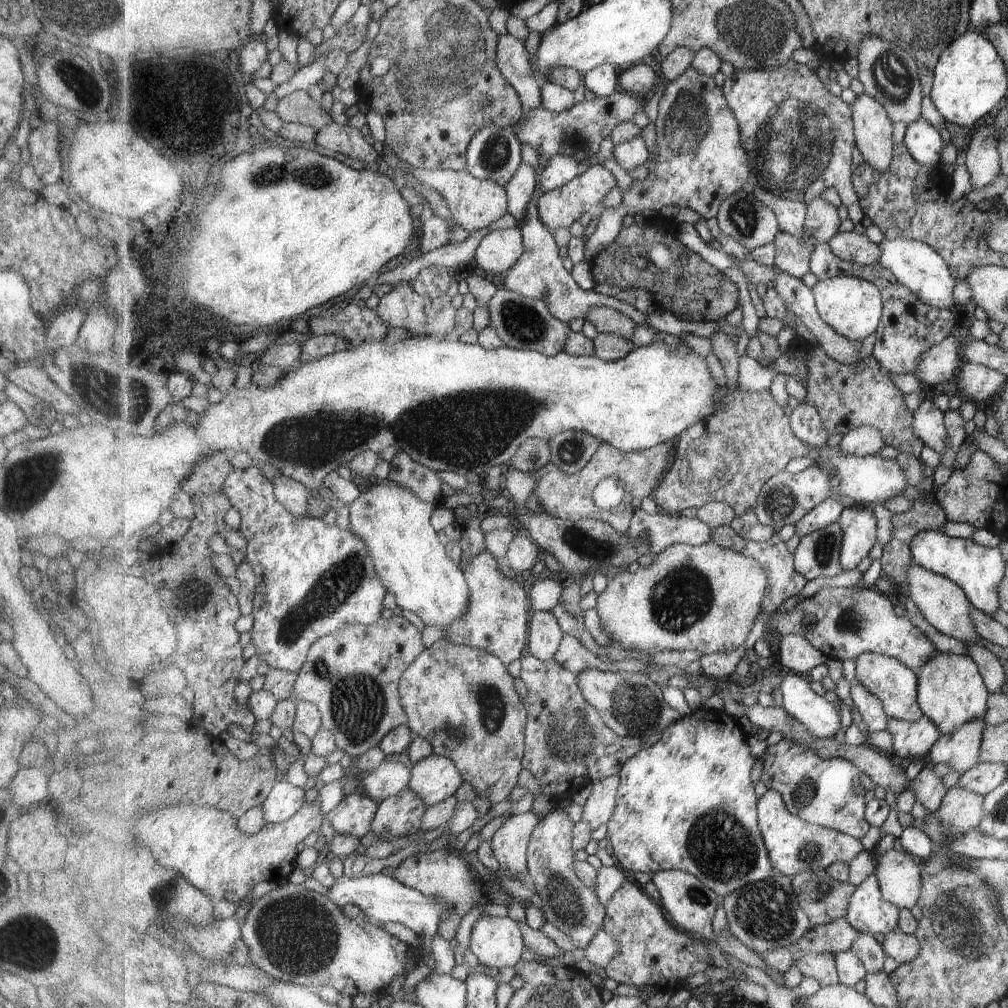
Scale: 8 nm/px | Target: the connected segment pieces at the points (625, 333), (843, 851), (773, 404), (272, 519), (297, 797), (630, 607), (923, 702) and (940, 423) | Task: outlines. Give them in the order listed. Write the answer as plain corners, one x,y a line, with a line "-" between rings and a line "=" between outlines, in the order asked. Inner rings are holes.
610,307
593,308
585,321
593,324
599,333
612,333
627,339
631,339
638,328
629,316
=
774,789
760,797
758,820
769,859
776,873
795,878
800,873
827,870
837,862
851,863
863,850
861,840
828,827
815,825
793,815
786,806
784,797
=
740,387
730,399
723,399
716,404
713,415
689,427
678,440
673,468
652,493
652,498
660,509
671,514
679,514
685,508
699,510
708,503
720,501
727,502
736,511
736,515
742,516
758,506
762,489
773,476
785,471
793,458
808,457
812,452
812,448
793,431
792,416
788,408
779,406
769,390
752,392
=
254,465
246,470
233,470
223,488
223,493
242,518
239,530
248,541
245,560
261,580
254,599
254,625
247,633
259,661
272,669
299,672
317,640
344,629
350,623
376,624
386,609
384,601
389,593
377,575
376,562
367,544
356,533
340,528
337,523
329,526
321,519
294,516
276,498
272,480
267,480
259,469
=
279,780
271,790
268,800
262,805
267,823
281,823
297,814
305,805
305,790
=
713,542
696,546
678,543
655,556
651,565
639,566
633,574
625,568
608,574
608,584
598,596
596,608
610,641
642,655
651,657
664,650
685,653
696,650
701,656
731,653
747,641
757,618
764,611
763,600
769,584
764,566
744,553
=
937,652
918,672
918,704
923,710
924,716
927,716
935,725
939,726
942,735
953,734
957,729
962,728
970,721
984,720
989,711
989,698
992,693
985,685
984,677
976,661
969,655
958,655
=
925,400
921,407
914,411
913,429
916,436
940,455
948,448
945,416
945,412
931,400

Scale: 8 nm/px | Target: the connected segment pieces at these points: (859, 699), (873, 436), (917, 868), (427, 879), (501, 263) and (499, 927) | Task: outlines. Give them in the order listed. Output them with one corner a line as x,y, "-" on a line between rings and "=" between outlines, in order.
857,678
851,682
851,698
854,706
862,715
862,725
869,733
877,733
888,730
890,717
885,712
883,702
871,694
=
860,427
845,435
839,446
840,450
847,455
867,457
879,455
879,450
885,444
882,433
874,427
=
889,850
879,858
879,864
875,872
880,881
882,896
884,900
895,904
900,909
911,909
918,905
922,896
923,887
923,864
917,864
917,860
911,854
901,852
901,850
=
437,850
416,854
405,859
395,870
393,877
410,888
425,895
438,897
438,899
445,900
454,906
454,912
441,922
438,931
438,934
447,941
450,941
451,938
455,939
463,916
473,908
473,905
478,905
478,900
481,898
481,881
475,879
473,872
469,870
469,866
465,864
465,860
458,854
457,850
454,852
=
518,224
506,230
487,231
475,260
484,271
503,274
509,273
524,253
524,237
=
481,916
472,928
470,950
479,964
496,969
514,967
526,950
520,924
510,917

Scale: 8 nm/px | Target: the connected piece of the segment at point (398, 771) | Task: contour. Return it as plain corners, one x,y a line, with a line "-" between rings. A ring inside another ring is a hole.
382,762
371,772
355,771
360,787
378,804
410,787
412,767
401,762

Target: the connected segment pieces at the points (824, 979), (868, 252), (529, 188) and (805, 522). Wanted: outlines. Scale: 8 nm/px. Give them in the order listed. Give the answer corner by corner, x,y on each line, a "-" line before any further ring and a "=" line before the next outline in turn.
810,953
795,962
804,977
815,978
821,987
840,983
836,956
832,953
=
839,232
829,245
833,253
843,261
862,266
876,264
882,256
879,245
873,244
867,236
857,232
=
523,164
513,179
505,184
504,190
508,193
508,212
517,223
526,220
537,188
537,170
533,170
529,164
=
829,498
796,525
796,533
803,538
837,523
845,510
846,507
837,498

